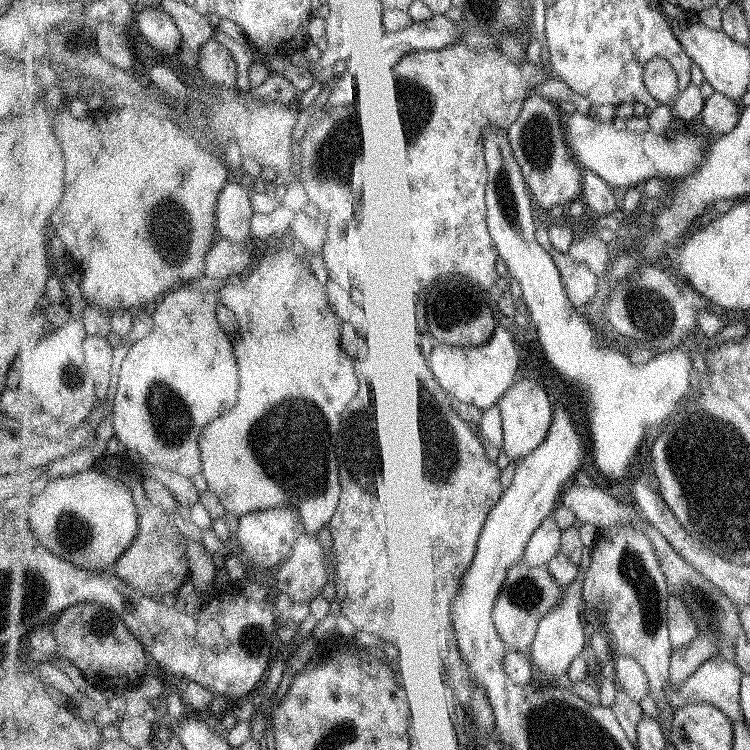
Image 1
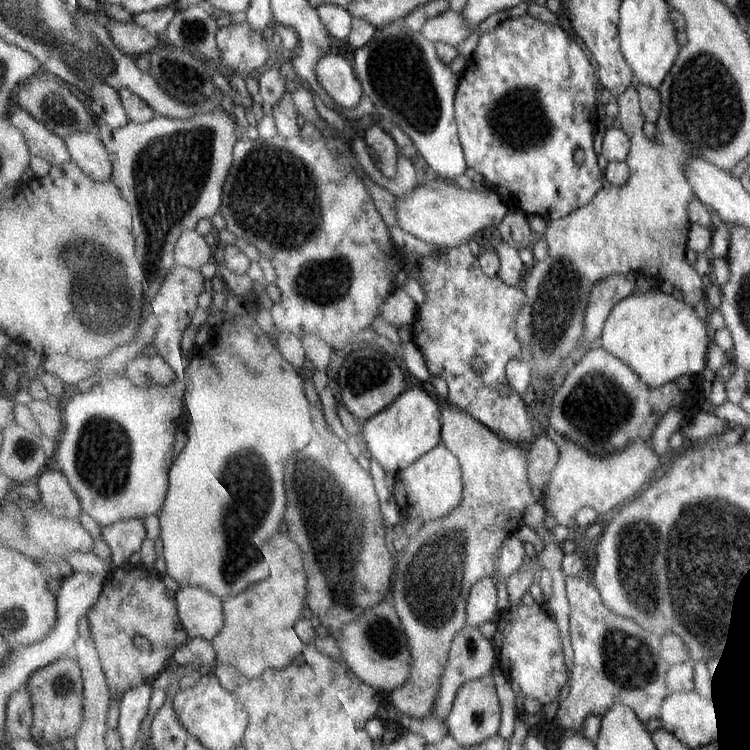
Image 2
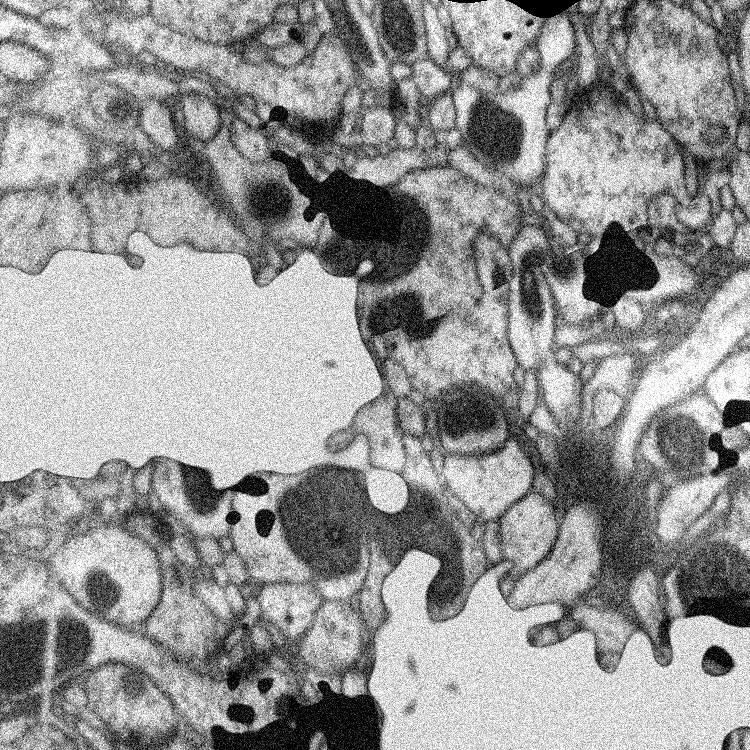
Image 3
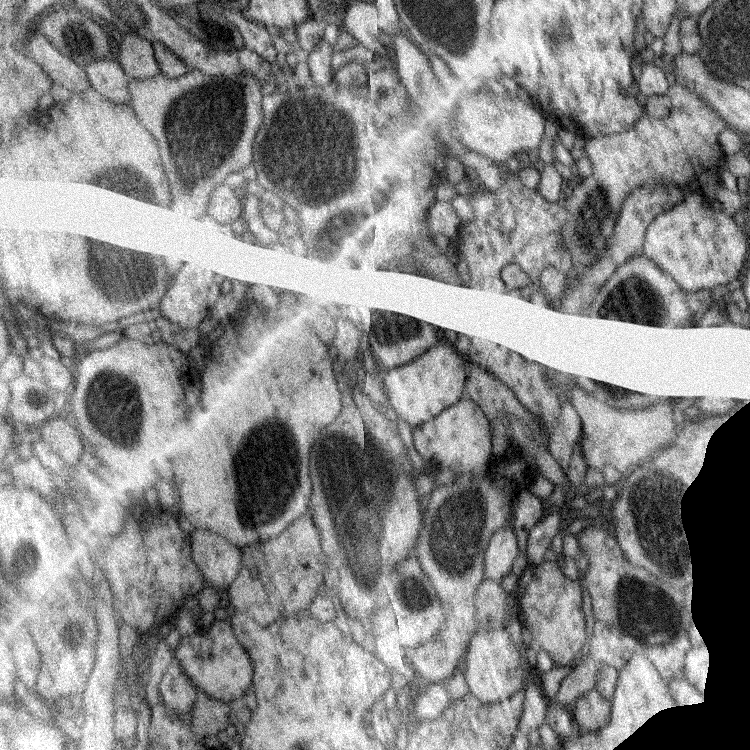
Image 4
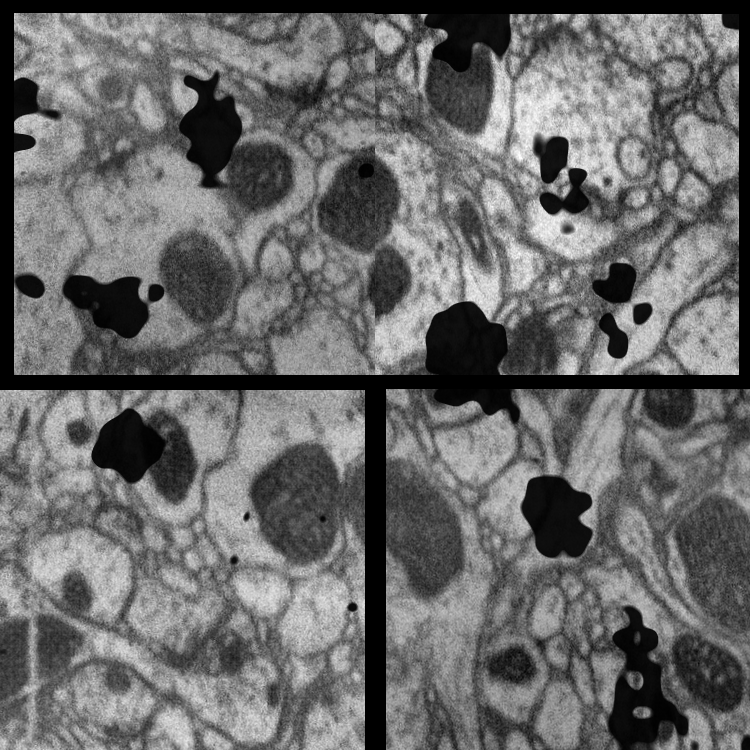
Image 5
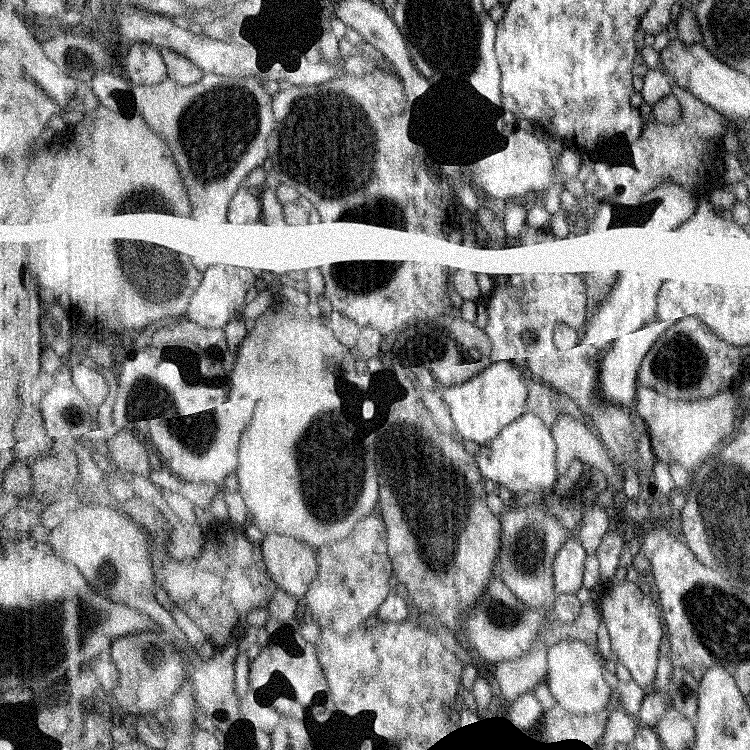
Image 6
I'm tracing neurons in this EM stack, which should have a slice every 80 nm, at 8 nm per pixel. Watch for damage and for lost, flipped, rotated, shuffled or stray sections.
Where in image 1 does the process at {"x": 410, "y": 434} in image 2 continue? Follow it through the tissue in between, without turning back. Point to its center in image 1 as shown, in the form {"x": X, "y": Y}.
{"x": 480, "y": 376}

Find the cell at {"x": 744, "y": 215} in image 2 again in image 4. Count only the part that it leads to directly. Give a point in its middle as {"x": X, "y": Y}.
{"x": 743, "y": 112}

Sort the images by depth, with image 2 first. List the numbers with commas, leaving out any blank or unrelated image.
2, 4, 6, 5, 3, 1

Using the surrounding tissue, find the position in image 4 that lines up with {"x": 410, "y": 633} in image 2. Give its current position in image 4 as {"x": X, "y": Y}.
{"x": 429, "y": 586}

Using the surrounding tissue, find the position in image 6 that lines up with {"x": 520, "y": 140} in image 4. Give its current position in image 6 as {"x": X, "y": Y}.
{"x": 525, "y": 176}

